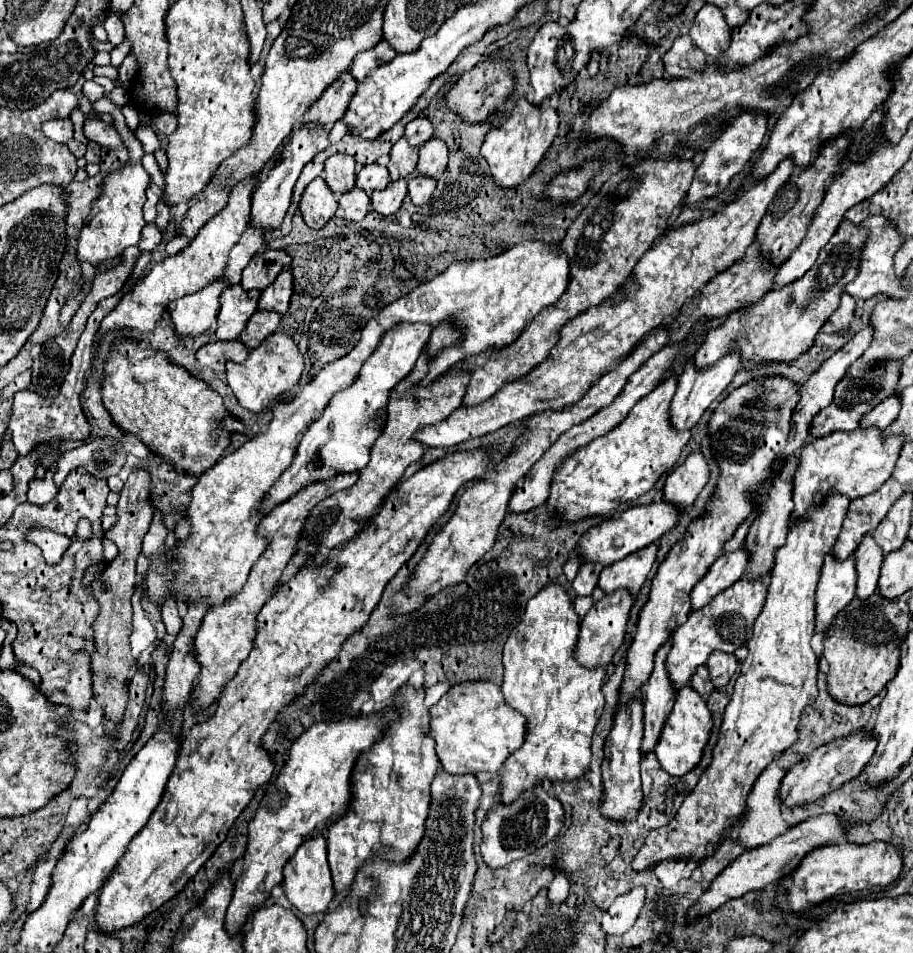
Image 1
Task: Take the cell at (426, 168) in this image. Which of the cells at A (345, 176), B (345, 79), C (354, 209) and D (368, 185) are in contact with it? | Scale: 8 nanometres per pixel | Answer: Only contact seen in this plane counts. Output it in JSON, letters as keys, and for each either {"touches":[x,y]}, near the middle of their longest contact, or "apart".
{"A":"apart","B":"apart","C":"apart","D":"apart"}

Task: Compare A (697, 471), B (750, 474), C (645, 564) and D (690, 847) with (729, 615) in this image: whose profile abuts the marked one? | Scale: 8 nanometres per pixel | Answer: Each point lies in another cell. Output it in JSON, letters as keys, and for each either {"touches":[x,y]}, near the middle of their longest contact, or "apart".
{"A":"apart","B":{"touches":[705,604]},"C":"apart","D":{"touches":[759,612]}}

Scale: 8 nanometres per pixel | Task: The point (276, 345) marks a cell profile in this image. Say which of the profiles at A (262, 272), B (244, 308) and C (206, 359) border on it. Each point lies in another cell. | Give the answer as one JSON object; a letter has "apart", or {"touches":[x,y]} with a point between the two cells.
{"A":"apart","B":"apart","C":{"touches":[236,361]}}

